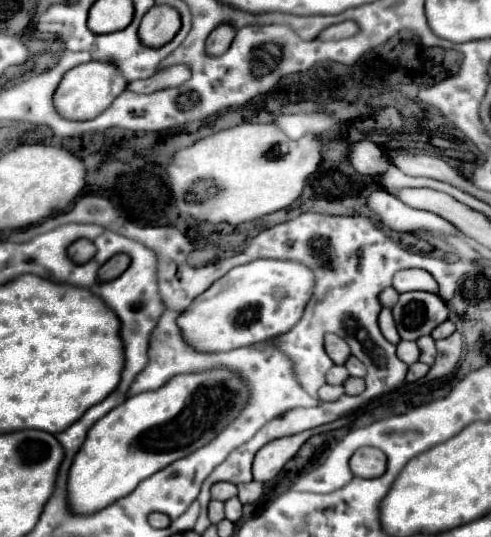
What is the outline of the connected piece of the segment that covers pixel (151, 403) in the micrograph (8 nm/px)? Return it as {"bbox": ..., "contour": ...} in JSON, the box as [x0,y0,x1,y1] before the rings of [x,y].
{"bbox":[66,369,246,515],"contour":[[[228,369],[176,375],[156,391],[128,397],[122,405],[114,407],[108,415],[104,415],[100,421],[96,421],[90,427],[84,445],[76,453],[72,467],[68,471],[70,475],[66,485],[66,499],[68,499],[70,513],[94,515],[102,511],[102,507],[108,507],[118,499],[130,495],[130,491],[134,491],[142,479],[154,475],[156,471],[164,469],[168,463],[180,457],[186,457],[198,447],[210,443],[214,435],[218,435],[240,413],[244,403],[246,403],[246,389],[240,383],[240,379],[232,375]]]}

